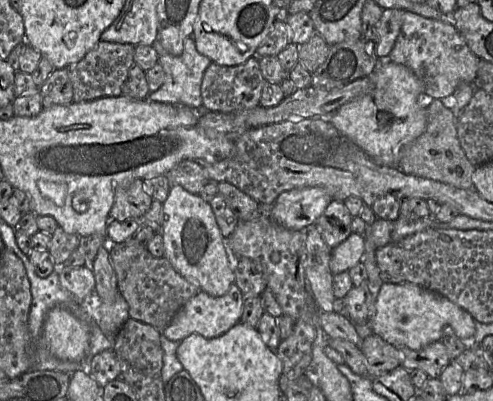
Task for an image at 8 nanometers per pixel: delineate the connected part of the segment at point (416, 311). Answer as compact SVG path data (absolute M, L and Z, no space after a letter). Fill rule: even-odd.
M405 282L382 284L368 323L373 334L395 347L419 350L450 336L456 336L463 342L469 343L475 334L477 322L469 312L448 298L416 284Z

